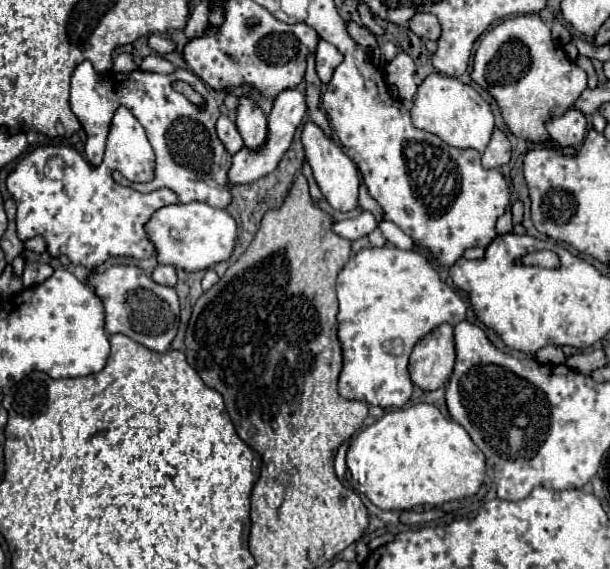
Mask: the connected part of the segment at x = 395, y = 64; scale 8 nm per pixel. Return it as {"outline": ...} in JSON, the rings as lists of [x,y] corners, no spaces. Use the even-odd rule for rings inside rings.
{"outline":[[[400,52],[400,54],[386,66],[386,70],[384,70],[386,82],[398,86],[400,100],[402,100],[404,104],[410,104],[410,102],[414,100],[414,94],[416,94],[414,72],[416,72],[414,60],[412,60],[406,52]]]}

